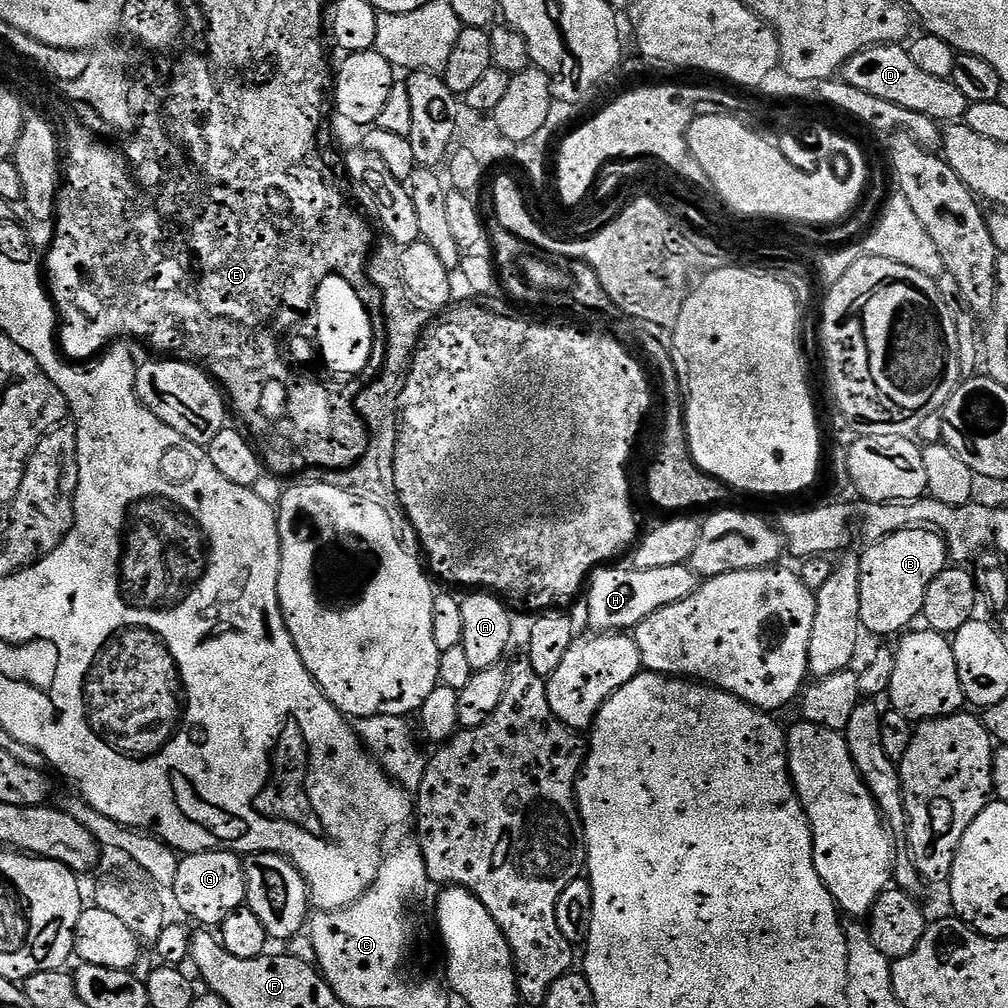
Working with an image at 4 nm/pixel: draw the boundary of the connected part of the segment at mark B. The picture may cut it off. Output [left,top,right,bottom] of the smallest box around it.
[858,526,949,637]

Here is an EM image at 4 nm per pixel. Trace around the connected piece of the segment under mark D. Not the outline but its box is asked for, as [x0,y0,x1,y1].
[842,44,970,122]

